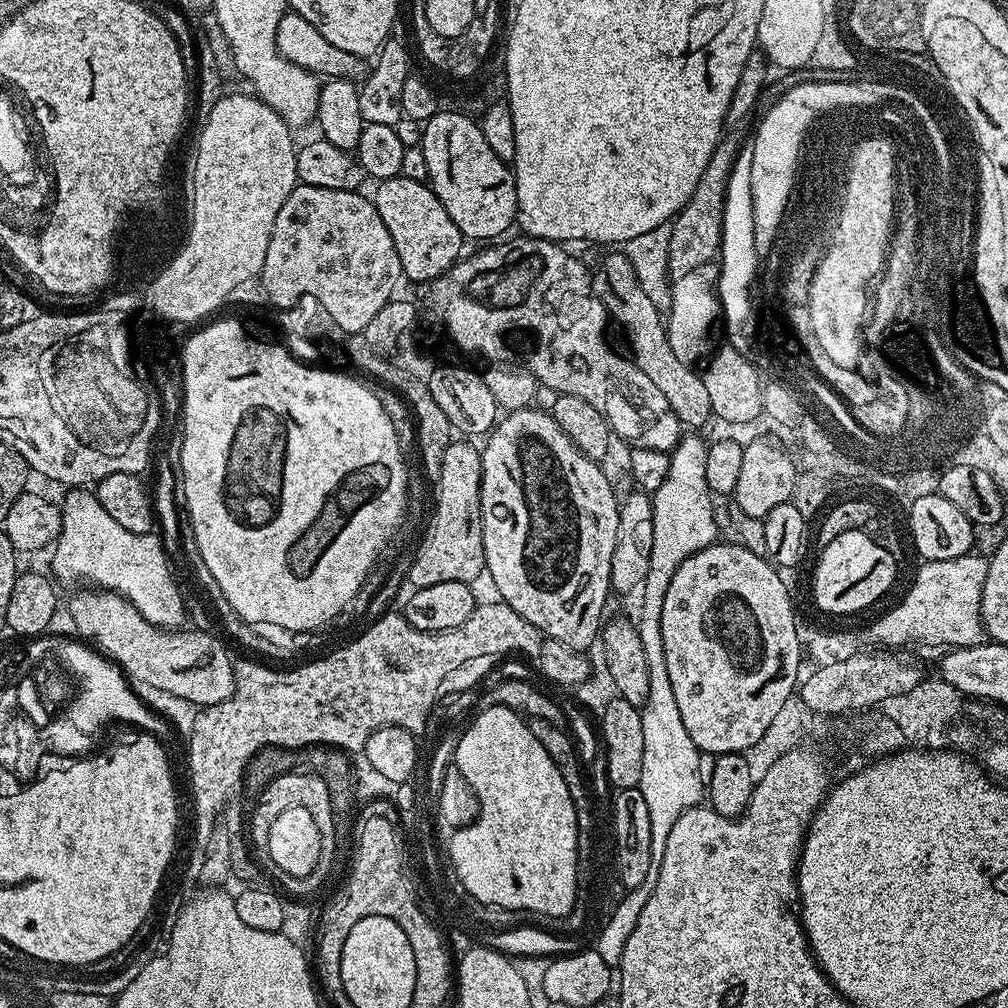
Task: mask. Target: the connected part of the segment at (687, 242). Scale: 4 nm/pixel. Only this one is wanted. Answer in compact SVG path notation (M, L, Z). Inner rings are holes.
M731 134L725 135L721 139L720 143L716 145L706 170L702 170L702 174L698 178L698 186L694 190L694 194L671 221L668 275L673 281L682 278L682 274L690 274L690 270L698 270L698 266L713 263L717 259L720 243L723 241L723 210L728 179L740 147L741 141L735 140Z

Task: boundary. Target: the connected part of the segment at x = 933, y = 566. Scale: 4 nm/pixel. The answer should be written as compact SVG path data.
M969 554L949 560L929 560L919 566L916 581L909 586L908 593L873 622L871 643L889 644L887 647L892 650L899 649L899 644L944 644L948 648L965 648L985 643L980 607L988 560L979 554Z

